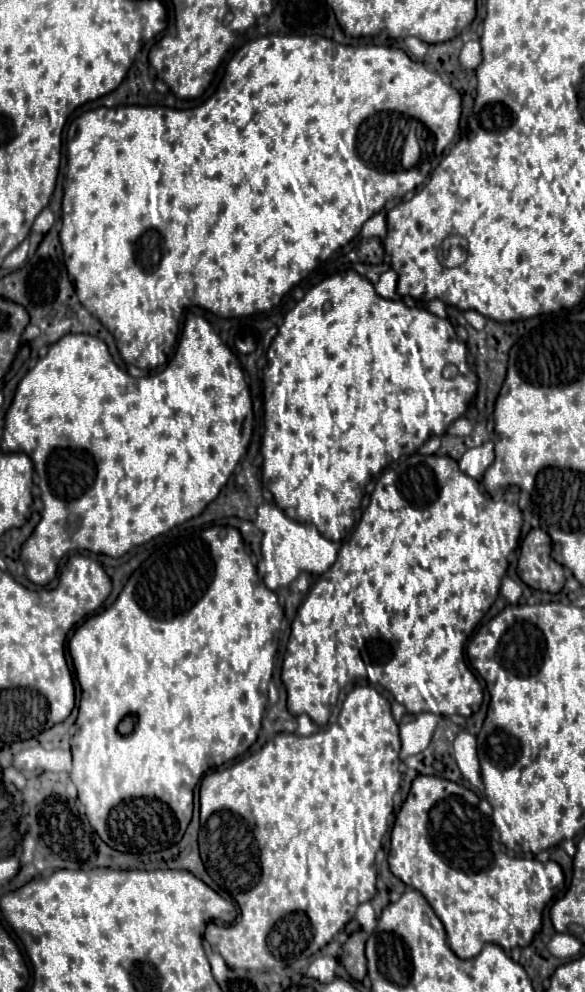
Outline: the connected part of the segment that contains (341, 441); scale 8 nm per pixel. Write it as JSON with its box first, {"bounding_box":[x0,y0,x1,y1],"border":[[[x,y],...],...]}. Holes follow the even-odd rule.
{"bounding_box":[262,270,478,542],"border":[[[354,270],[326,277],[286,314],[284,324],[278,330],[278,336],[274,338],[270,350],[267,351],[266,360],[267,364],[263,369],[266,432],[262,438],[262,456],[264,456],[262,484],[272,492],[276,506],[288,518],[302,522],[302,524],[316,526],[318,532],[332,542],[342,542],[352,532],[354,522],[356,522],[356,512],[362,504],[368,482],[372,482],[372,478],[376,474],[380,474],[390,462],[396,460],[396,452],[414,454],[416,448],[420,448],[430,436],[442,436],[448,426],[452,426],[460,416],[466,414],[466,410],[474,398],[474,392],[478,392],[478,376],[476,376],[474,368],[468,364],[466,342],[458,338],[450,320],[438,318],[438,316],[430,314],[427,309],[408,307],[404,302],[396,302],[396,300],[378,296],[374,285]],[[446,364],[458,366],[460,376],[446,380],[442,376],[442,370]]]}

